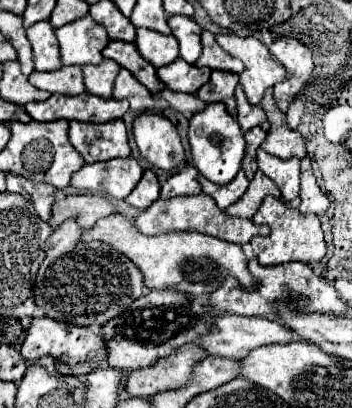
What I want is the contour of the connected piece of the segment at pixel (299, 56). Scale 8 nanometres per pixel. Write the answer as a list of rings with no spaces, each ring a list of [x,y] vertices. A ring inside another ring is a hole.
[[[279,37],[269,47],[273,57],[285,65],[287,75],[283,81],[279,81],[275,89],[275,103],[281,111],[287,111],[287,105],[295,99],[295,95],[303,89],[303,85],[309,79],[309,73],[313,71],[313,59],[311,51],[293,37]]]

